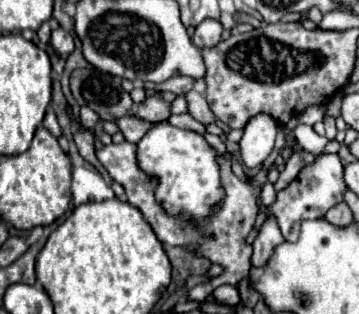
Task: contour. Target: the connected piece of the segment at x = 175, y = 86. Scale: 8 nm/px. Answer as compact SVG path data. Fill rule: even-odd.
M172 76L170 80L162 82L162 84L152 84L152 82L144 82L144 88L146 90L168 90L168 92L174 92L174 94L188 94L194 86L194 80L188 78L188 76Z

